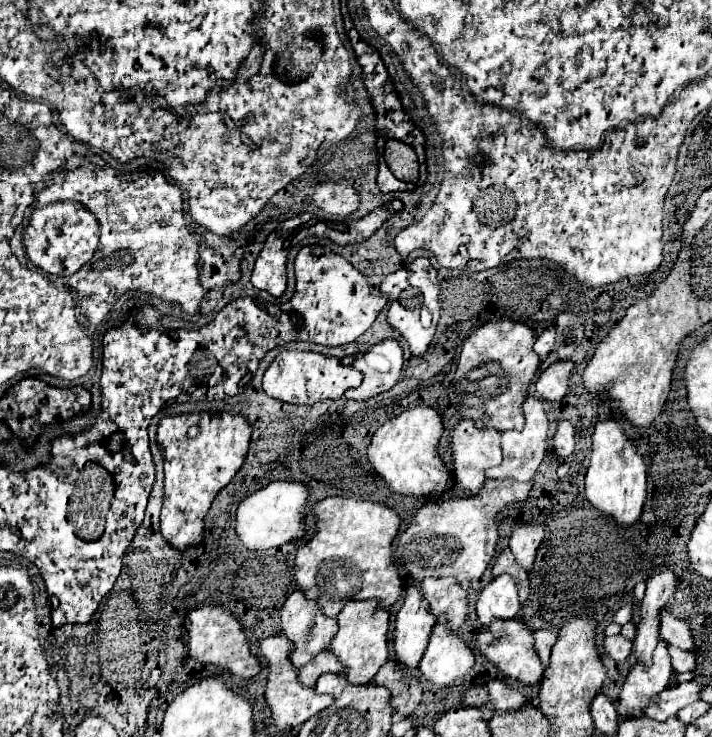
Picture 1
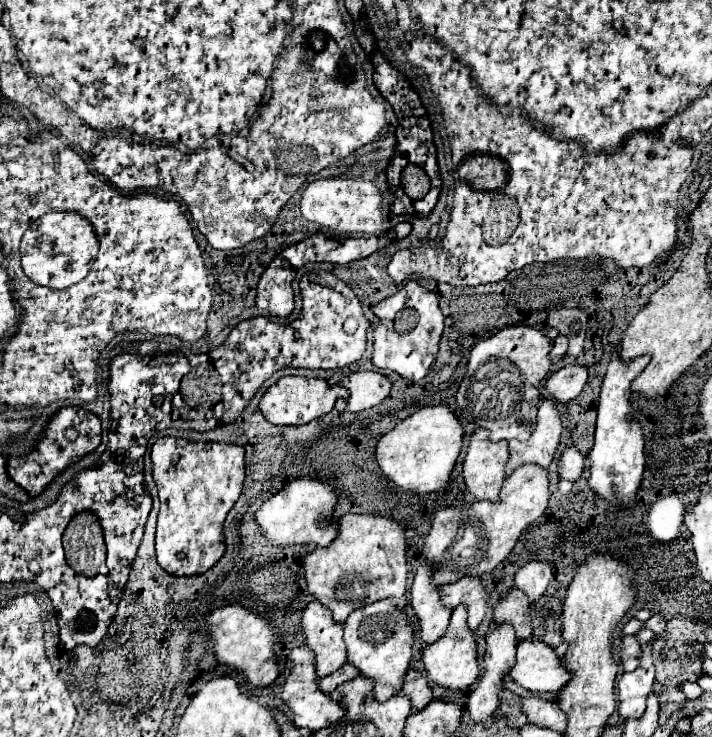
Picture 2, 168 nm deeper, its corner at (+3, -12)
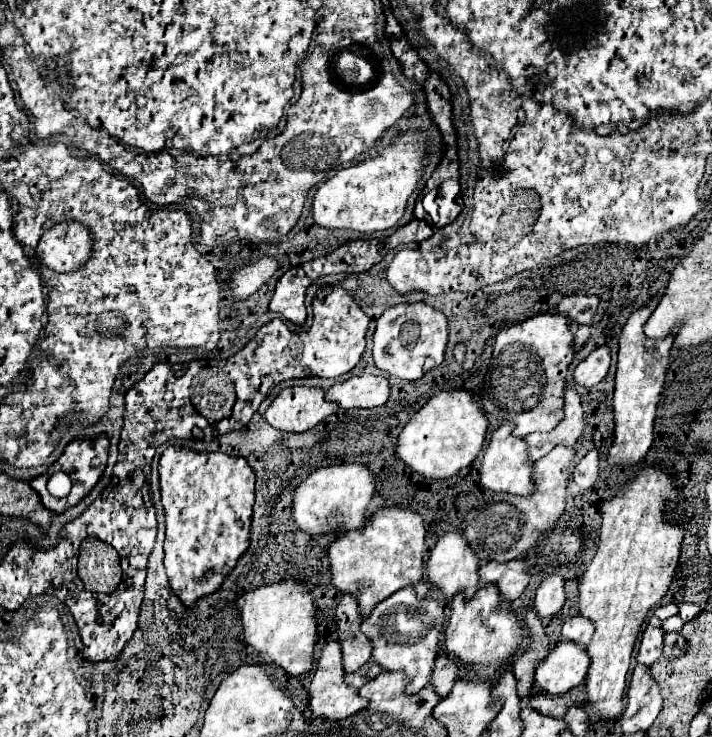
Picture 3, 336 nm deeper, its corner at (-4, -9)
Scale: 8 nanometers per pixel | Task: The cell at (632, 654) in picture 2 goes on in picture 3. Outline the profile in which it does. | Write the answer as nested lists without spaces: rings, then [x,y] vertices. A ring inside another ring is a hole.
[[[647,627],[641,639],[641,647],[637,653],[637,661],[643,665],[653,665],[653,661],[659,657],[659,653],[663,651],[663,637],[665,631],[663,629],[655,629],[655,627]]]

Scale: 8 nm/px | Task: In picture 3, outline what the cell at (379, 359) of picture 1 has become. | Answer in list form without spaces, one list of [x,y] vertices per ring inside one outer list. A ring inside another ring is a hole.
[[[357,375],[333,385],[325,391],[325,399],[341,405],[343,409],[379,407],[389,399],[389,381],[375,375]]]

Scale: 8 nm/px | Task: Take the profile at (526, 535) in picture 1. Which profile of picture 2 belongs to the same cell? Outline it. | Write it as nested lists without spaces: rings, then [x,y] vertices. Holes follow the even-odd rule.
[[[528,560],[526,564],[522,564],[518,568],[518,572],[514,576],[514,584],[522,592],[526,592],[530,602],[536,602],[544,594],[546,586],[552,578],[554,578],[554,574],[552,574],[552,566],[548,562]]]

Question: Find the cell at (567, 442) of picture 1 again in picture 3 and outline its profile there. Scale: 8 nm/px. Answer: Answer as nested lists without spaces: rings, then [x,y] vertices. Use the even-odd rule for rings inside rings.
[[[593,449],[589,451],[573,469],[573,481],[581,489],[591,489],[599,475],[599,453]]]

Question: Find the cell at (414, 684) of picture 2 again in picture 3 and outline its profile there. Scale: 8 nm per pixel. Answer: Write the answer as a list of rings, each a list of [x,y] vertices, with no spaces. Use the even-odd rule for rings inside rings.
[[[441,655],[435,663],[435,671],[431,677],[431,687],[439,693],[439,697],[445,697],[447,693],[451,693],[453,683],[459,679],[459,671],[461,671],[461,663],[457,659],[451,659],[447,655]]]

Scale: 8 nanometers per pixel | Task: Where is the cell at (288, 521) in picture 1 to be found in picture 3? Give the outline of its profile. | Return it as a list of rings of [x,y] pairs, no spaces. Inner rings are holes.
[[[359,463],[333,465],[313,471],[297,489],[293,497],[293,517],[303,531],[311,535],[335,533],[343,535],[345,525],[359,529],[367,523],[367,505],[375,495],[375,473]]]

